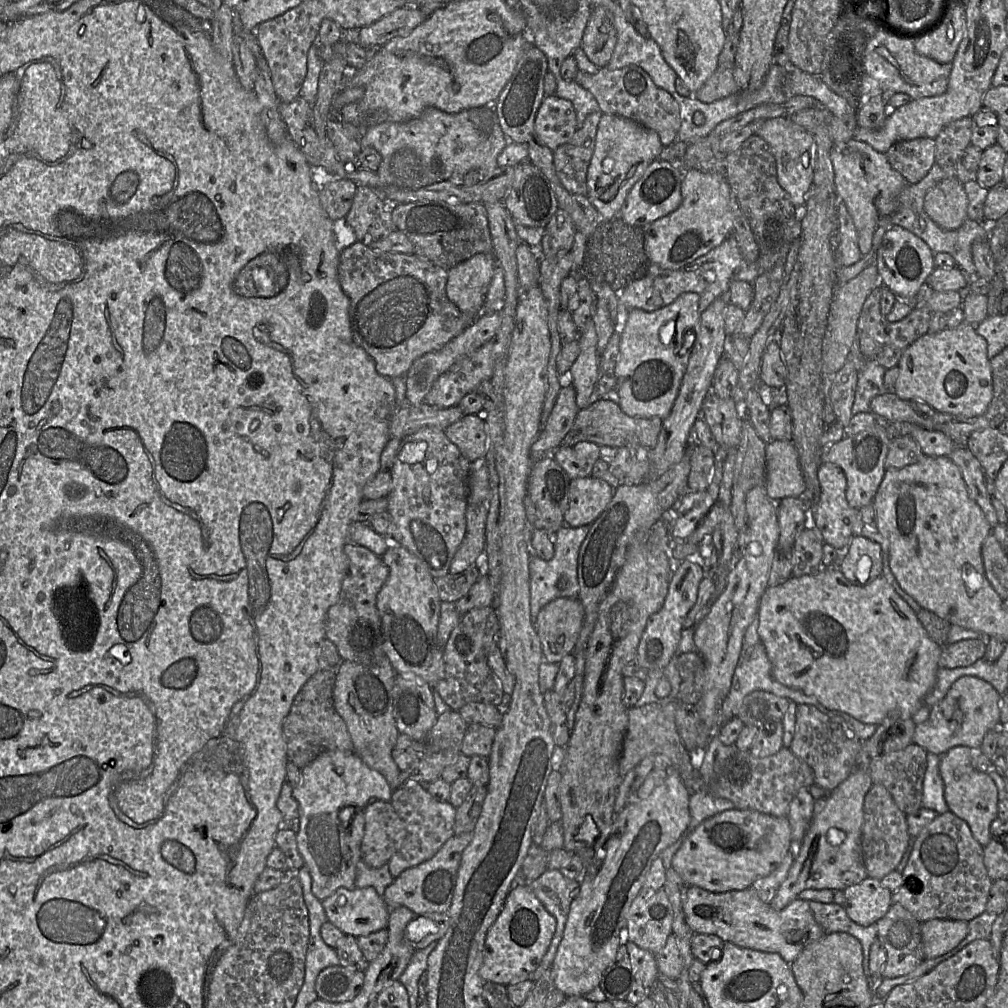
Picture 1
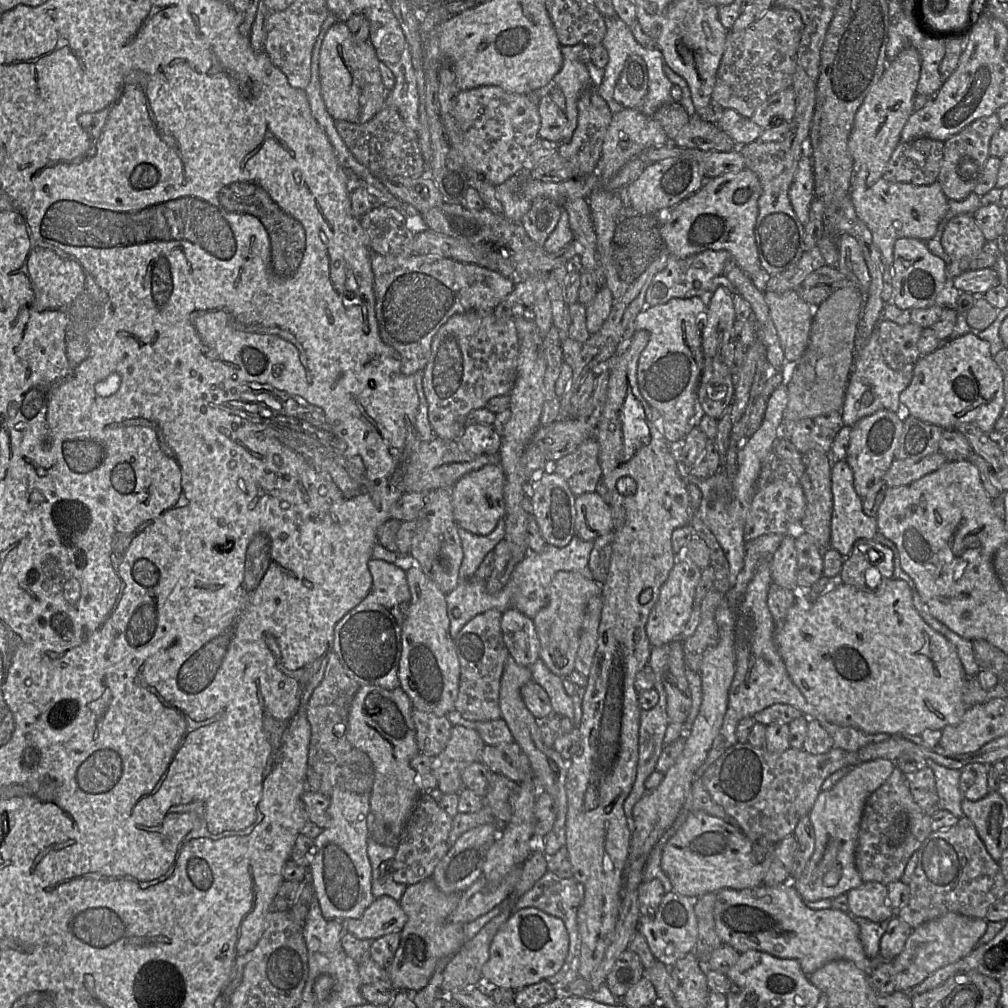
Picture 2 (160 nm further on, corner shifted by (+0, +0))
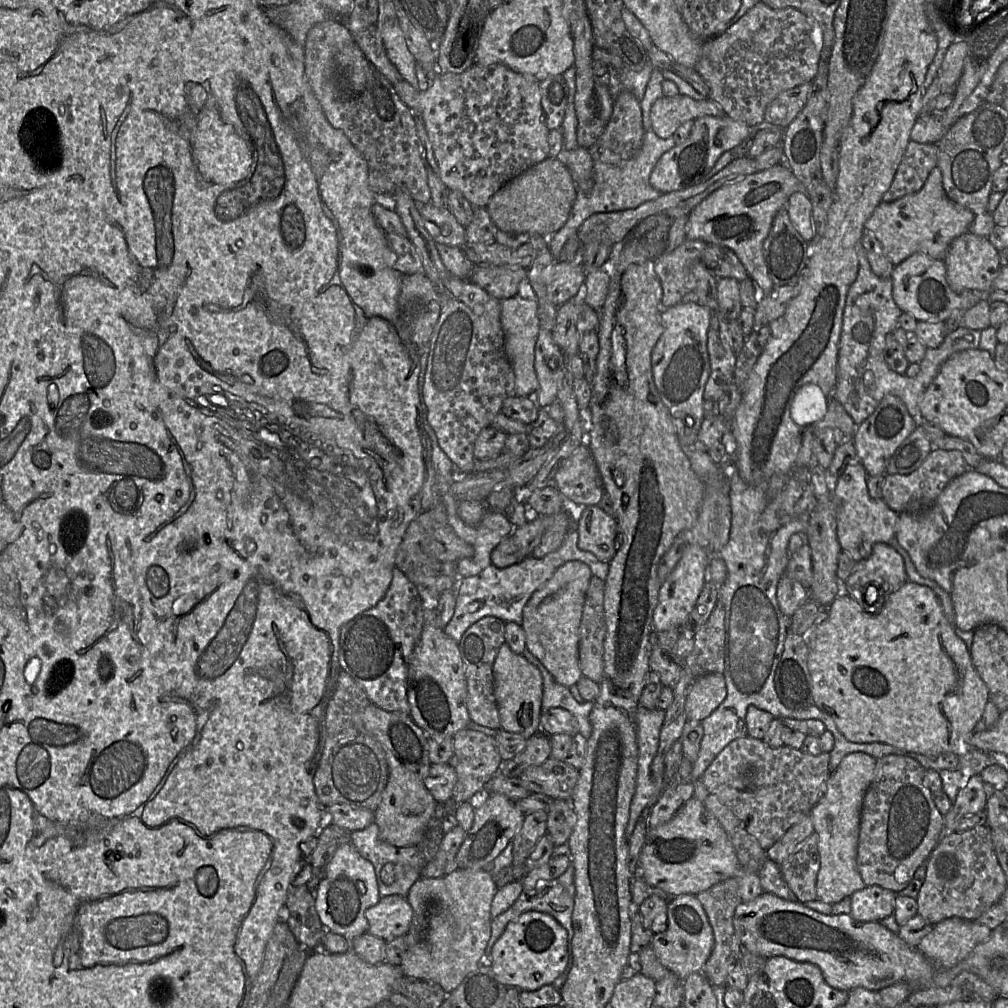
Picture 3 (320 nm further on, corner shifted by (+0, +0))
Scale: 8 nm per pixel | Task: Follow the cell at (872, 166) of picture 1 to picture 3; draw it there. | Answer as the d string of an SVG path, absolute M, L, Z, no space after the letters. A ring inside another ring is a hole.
M938 167L929 173L923 187L895 201L881 201L864 224L881 243L883 252L894 266L914 253L923 253L943 261L952 240L969 231L975 215L948 198Z

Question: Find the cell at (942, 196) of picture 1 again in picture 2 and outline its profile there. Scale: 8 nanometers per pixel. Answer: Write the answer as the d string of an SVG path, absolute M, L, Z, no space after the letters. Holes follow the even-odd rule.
M960 214L946 224L941 237L944 251L950 258L948 277L954 278L969 270L970 261L981 252L986 240L973 215Z

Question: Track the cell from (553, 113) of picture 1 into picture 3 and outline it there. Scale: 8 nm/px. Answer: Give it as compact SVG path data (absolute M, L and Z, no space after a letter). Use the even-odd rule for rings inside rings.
M555 75L540 82L541 106L548 129L560 129L568 104L569 89L562 75Z

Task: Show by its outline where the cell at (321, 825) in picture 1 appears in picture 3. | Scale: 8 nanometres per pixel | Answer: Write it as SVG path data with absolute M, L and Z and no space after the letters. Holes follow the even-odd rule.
M352 842L341 845L329 862L316 892L316 910L326 930L342 935L350 941L367 933L369 923L365 912L380 899L373 864L360 855Z

